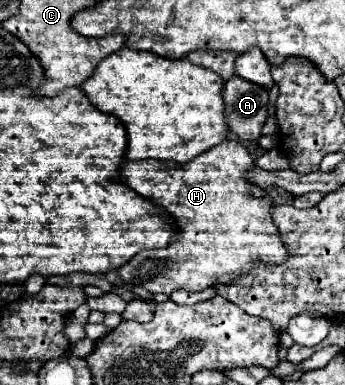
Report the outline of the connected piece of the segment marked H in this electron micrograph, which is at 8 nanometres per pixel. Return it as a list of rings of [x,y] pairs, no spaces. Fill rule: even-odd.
[[[228,139],[212,149],[208,149],[204,155],[198,155],[186,165],[170,163],[170,161],[126,161],[122,165],[124,183],[128,183],[136,193],[152,199],[156,205],[160,205],[180,227],[178,239],[168,249],[154,249],[154,251],[142,251],[132,257],[124,267],[118,269],[120,277],[126,283],[142,285],[150,293],[166,293],[184,289],[184,291],[204,291],[210,285],[218,283],[232,283],[240,275],[254,269],[254,263],[262,261],[266,265],[282,265],[288,261],[290,251],[282,243],[280,231],[272,221],[272,197],[258,187],[256,183],[250,183],[244,175],[252,171],[256,165],[252,153],[234,139]]]

